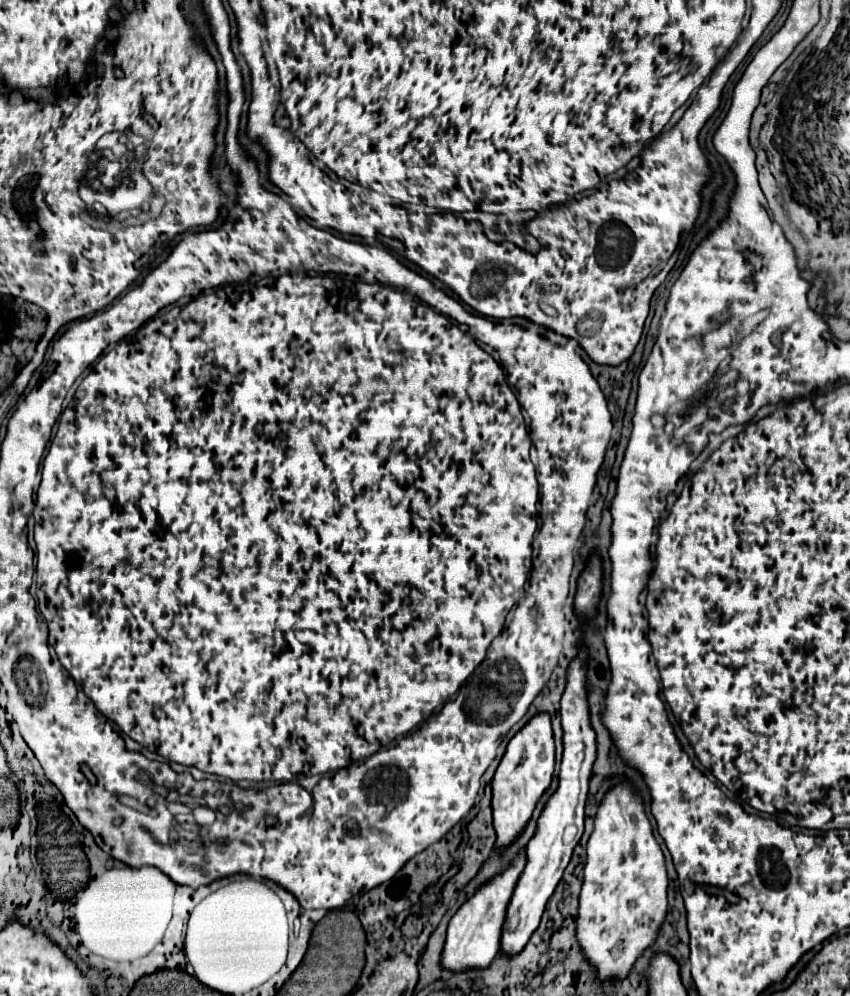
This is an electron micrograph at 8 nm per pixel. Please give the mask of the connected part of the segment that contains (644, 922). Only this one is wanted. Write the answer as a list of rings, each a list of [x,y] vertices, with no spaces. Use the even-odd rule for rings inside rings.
[[[623,781],[611,787],[599,803],[593,833],[587,843],[585,881],[579,895],[579,919],[577,939],[585,957],[597,967],[597,979],[627,977],[635,959],[655,943],[657,931],[667,913],[667,871],[663,851],[653,837],[651,823],[645,815],[645,803],[641,793],[631,781]]]

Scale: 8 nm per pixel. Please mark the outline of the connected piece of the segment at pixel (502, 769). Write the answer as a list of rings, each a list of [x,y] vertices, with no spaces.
[[[537,713],[527,721],[527,725],[515,733],[509,741],[505,755],[493,775],[493,819],[497,831],[495,847],[507,847],[527,825],[535,803],[543,795],[543,791],[551,783],[555,765],[555,745],[553,745],[553,731],[551,731],[551,715]]]

